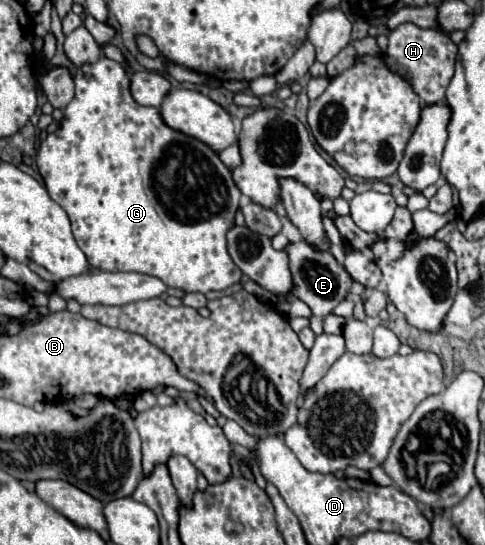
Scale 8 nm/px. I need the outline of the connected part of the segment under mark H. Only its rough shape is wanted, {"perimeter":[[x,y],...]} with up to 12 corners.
{"perimeter":[[412,23],[388,35],[384,63],[422,103],[444,101],[456,45]]}

